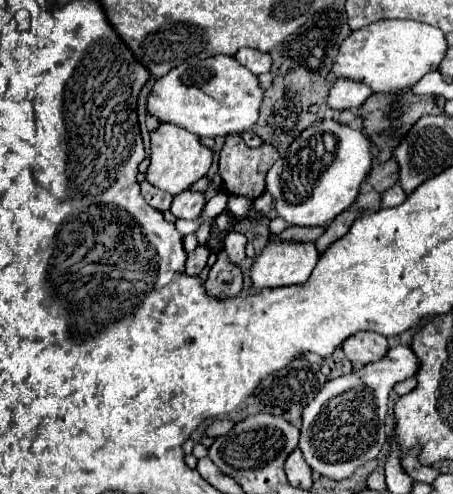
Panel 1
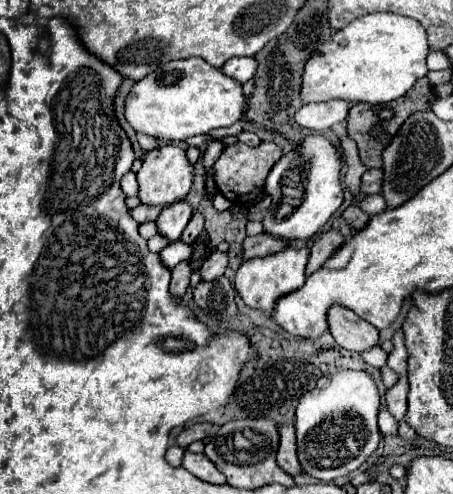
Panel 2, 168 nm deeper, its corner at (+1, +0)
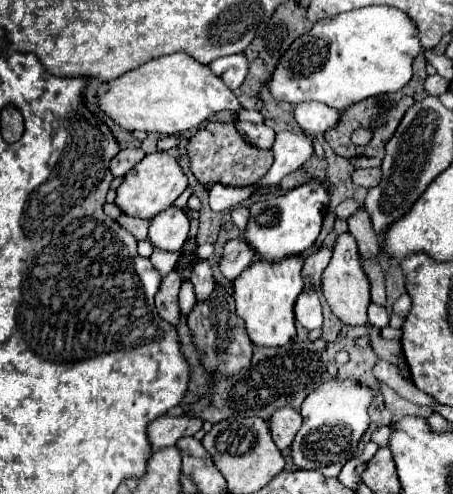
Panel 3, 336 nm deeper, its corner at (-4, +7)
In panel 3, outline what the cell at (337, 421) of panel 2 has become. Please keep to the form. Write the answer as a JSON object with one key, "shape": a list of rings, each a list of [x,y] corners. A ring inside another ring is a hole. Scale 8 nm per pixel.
{"shape":[[[331,379],[309,397],[305,397],[301,405],[301,417],[303,417],[303,427],[295,435],[295,441],[291,445],[291,457],[293,463],[299,469],[313,469],[323,473],[325,477],[337,477],[341,467],[355,457],[357,445],[363,437],[363,433],[369,429],[371,419],[369,419],[369,407],[373,403],[373,389],[357,379]]]}

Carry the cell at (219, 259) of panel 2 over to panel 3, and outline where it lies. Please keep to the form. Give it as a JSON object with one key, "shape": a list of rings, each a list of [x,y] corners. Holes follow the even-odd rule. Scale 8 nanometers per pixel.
{"shape":[[[207,259],[199,261],[193,269],[193,275],[191,275],[191,281],[195,285],[195,297],[197,299],[205,299],[209,297],[209,293],[215,289],[215,279],[213,279],[213,269],[209,265]]]}

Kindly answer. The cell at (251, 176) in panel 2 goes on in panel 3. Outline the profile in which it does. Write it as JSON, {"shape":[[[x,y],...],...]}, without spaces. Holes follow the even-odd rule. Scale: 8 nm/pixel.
{"shape":[[[209,121],[201,131],[197,131],[191,137],[187,151],[191,155],[191,171],[201,185],[207,183],[225,183],[229,187],[255,185],[261,177],[265,177],[265,173],[273,165],[273,151],[257,149],[255,145],[249,145],[237,133],[233,121],[227,123]]]}

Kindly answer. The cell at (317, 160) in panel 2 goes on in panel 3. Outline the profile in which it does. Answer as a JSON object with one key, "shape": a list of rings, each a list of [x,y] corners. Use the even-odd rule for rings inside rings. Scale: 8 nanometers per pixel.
{"shape":[[[309,179],[297,183],[297,187],[285,193],[283,197],[253,203],[249,225],[245,231],[245,241],[257,251],[257,257],[263,261],[279,261],[287,255],[301,255],[319,237],[329,201],[329,189],[323,187],[323,183],[319,183],[317,179]]]}

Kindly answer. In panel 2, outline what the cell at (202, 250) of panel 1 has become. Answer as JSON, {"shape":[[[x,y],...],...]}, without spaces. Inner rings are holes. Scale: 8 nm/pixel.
{"shape":[[[182,262],[172,270],[172,280],[170,280],[170,294],[172,296],[182,298],[186,294],[188,282],[190,282],[190,274],[192,274],[192,268],[190,268],[188,262]]]}

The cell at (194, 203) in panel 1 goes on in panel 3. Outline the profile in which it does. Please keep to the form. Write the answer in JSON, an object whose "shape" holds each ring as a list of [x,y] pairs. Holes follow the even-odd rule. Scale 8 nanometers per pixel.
{"shape":[[[171,205],[151,219],[149,241],[163,251],[177,251],[189,237],[189,217],[183,209]]]}

